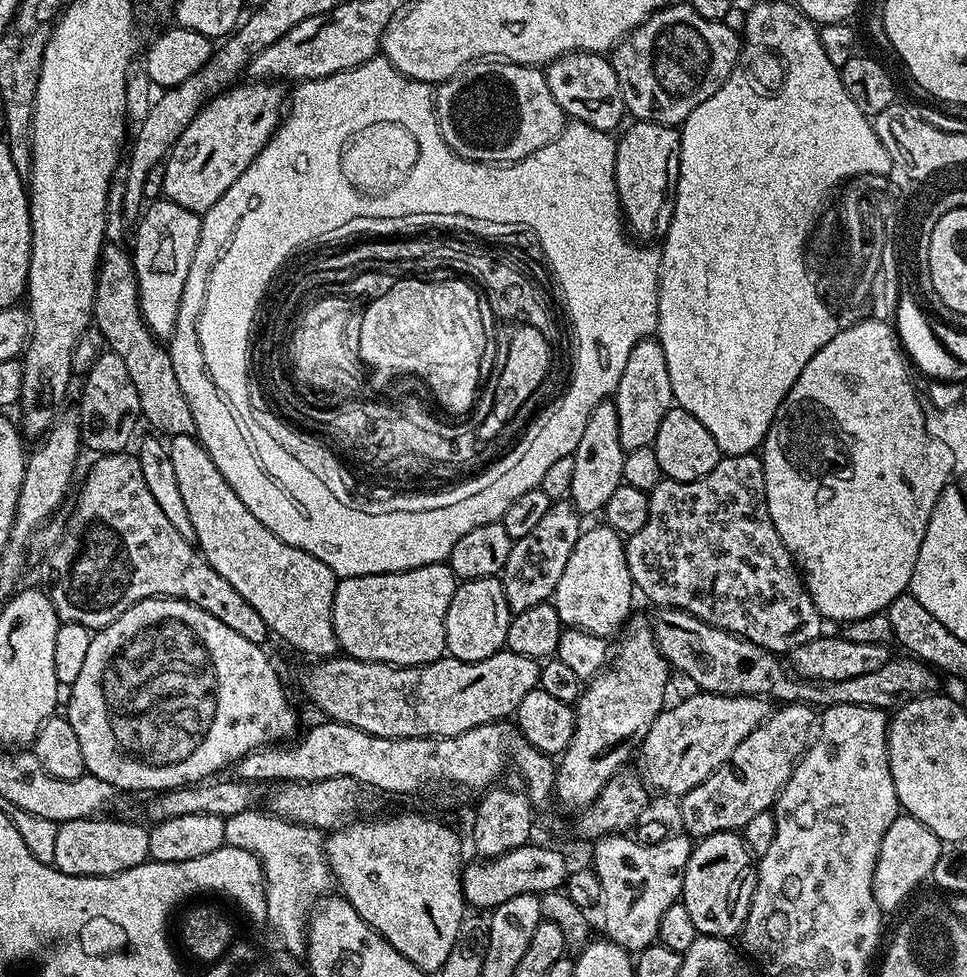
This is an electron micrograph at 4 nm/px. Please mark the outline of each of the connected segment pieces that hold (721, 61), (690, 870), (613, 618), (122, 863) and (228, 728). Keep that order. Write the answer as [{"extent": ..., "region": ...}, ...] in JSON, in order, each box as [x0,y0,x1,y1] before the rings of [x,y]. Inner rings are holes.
[{"extent":[610,2,741,125],"region":[[[673,2],[668,8],[659,8],[646,22],[628,33],[615,48],[610,59],[614,74],[618,74],[618,86],[622,90],[624,107],[629,117],[636,120],[653,120],[655,124],[683,125],[685,118],[706,98],[710,98],[730,78],[740,57],[741,37],[731,28],[731,23],[702,18],[691,3]]]},{"extent":[682,831,756,938],"region":[[[739,831],[710,834],[693,847],[684,871],[682,903],[699,935],[732,938],[735,932],[743,933],[755,889],[756,864]]]},{"extent":[554,527,634,638],"region":[[[585,527],[581,531],[574,550],[570,550],[570,558],[566,558],[566,570],[562,570],[562,578],[558,578],[554,603],[558,610],[558,618],[564,628],[577,628],[595,636],[612,638],[616,631],[619,633],[625,627],[626,621],[633,615],[632,596],[634,597],[634,585],[630,578],[630,570],[626,566],[625,541],[620,533],[613,530],[613,528],[599,527]]]},{"extent":[54,818,150,876],"region":[[[93,818],[91,820],[71,820],[60,825],[58,830],[58,839],[54,845],[54,866],[59,872],[65,872],[71,876],[113,876],[122,870],[130,870],[134,866],[145,863],[149,859],[150,838],[148,837],[148,828],[145,825],[131,824],[128,820],[104,820],[108,818]]]},{"extent":[66,598,297,794],"region":[[[157,598],[143,600],[130,606],[130,610],[122,614],[122,618],[110,622],[93,635],[82,671],[78,673],[78,678],[70,686],[72,697],[68,700],[66,715],[70,726],[74,726],[74,734],[78,734],[87,775],[102,778],[102,782],[110,782],[116,790],[129,788],[132,792],[160,794],[170,788],[183,788],[197,782],[207,781],[223,773],[220,772],[223,768],[231,769],[236,761],[241,760],[256,748],[271,745],[273,742],[284,742],[295,737],[297,735],[296,712],[292,709],[292,704],[288,701],[283,686],[280,685],[280,676],[276,673],[275,666],[268,661],[264,650],[261,645],[242,638],[242,634],[234,634],[234,630],[230,630],[226,622],[218,622],[214,614],[206,614],[206,610],[188,604],[185,600]]]}]

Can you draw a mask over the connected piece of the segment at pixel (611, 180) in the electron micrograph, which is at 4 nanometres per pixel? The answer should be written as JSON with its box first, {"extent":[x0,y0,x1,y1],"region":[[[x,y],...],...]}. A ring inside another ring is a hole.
{"extent":[170,58,661,578],"region":[[[373,58],[373,59],[371,59],[371,60],[367,60],[367,61],[366,61],[366,63],[365,63],[365,64],[359,64],[359,65],[358,65],[358,66],[357,66],[357,67],[356,67],[356,68],[351,68],[351,69],[350,69],[350,70],[346,70],[346,71],[345,71],[345,72],[339,72],[339,73],[338,73],[338,74],[334,74],[334,75],[333,75],[333,76],[324,76],[324,77],[323,77],[323,78],[322,78],[322,79],[321,79],[321,80],[306,80],[306,81],[303,81],[303,82],[300,82],[300,83],[297,83],[297,84],[296,84],[296,85],[295,85],[295,88],[296,88],[296,90],[295,90],[295,91],[294,91],[294,92],[293,92],[293,94],[292,94],[292,92],[291,92],[291,94],[290,94],[290,103],[289,103],[289,104],[288,104],[288,105],[287,105],[287,108],[286,108],[286,115],[285,115],[285,116],[284,116],[284,117],[283,117],[283,119],[281,119],[281,121],[280,121],[280,127],[279,127],[279,128],[277,128],[277,129],[276,129],[276,132],[275,132],[275,133],[274,133],[274,135],[273,135],[273,136],[272,136],[272,137],[271,137],[271,138],[269,138],[269,139],[268,139],[268,145],[267,145],[267,146],[265,146],[265,147],[264,147],[264,149],[262,149],[262,151],[261,151],[261,152],[260,152],[260,153],[259,153],[259,154],[258,154],[258,158],[254,158],[254,162],[250,162],[250,166],[246,166],[246,170],[242,170],[242,178],[238,178],[238,182],[234,182],[234,186],[230,186],[230,190],[226,190],[226,194],[222,194],[222,198],[218,198],[218,202],[214,202],[214,206],[210,206],[210,210],[209,210],[209,211],[208,211],[208,212],[205,212],[205,213],[203,213],[203,215],[201,215],[201,216],[200,216],[200,237],[199,237],[199,238],[198,238],[198,246],[197,246],[197,247],[196,247],[196,249],[195,249],[195,250],[194,250],[194,262],[190,262],[190,274],[189,274],[189,275],[188,275],[188,277],[187,277],[187,278],[186,278],[186,286],[185,286],[185,287],[184,287],[184,292],[183,292],[183,293],[182,293],[182,294],[181,294],[181,295],[180,295],[180,296],[179,296],[179,298],[178,298],[178,303],[177,303],[177,304],[180,304],[180,305],[178,305],[178,306],[177,306],[177,308],[176,308],[176,325],[174,325],[174,326],[173,326],[173,328],[172,328],[172,344],[171,344],[171,343],[170,343],[170,355],[171,355],[171,358],[172,358],[172,365],[173,365],[173,366],[174,366],[174,374],[178,374],[178,386],[182,386],[182,394],[186,394],[186,402],[190,402],[190,414],[194,414],[194,426],[195,426],[195,427],[196,427],[196,431],[195,431],[195,433],[194,433],[194,435],[195,435],[195,437],[196,437],[196,439],[197,439],[197,440],[199,440],[199,441],[200,441],[200,445],[202,445],[202,446],[203,446],[203,448],[205,448],[205,449],[206,449],[206,450],[207,450],[207,452],[208,452],[208,453],[209,453],[209,454],[210,454],[210,458],[214,458],[214,466],[218,466],[218,474],[222,474],[222,478],[226,478],[226,482],[230,482],[230,490],[234,490],[234,494],[238,494],[238,498],[242,498],[242,506],[246,506],[246,510],[250,510],[250,514],[254,514],[254,518],[258,518],[258,522],[262,522],[262,526],[266,526],[266,530],[270,530],[270,534],[274,534],[274,535],[275,535],[275,536],[277,536],[277,537],[278,537],[278,538],[282,538],[282,542],[286,542],[286,543],[287,543],[287,544],[289,544],[289,545],[290,545],[290,546],[294,546],[294,547],[295,547],[295,548],[297,548],[297,549],[298,549],[298,550],[302,550],[302,551],[303,551],[303,552],[305,552],[305,553],[306,553],[306,554],[310,554],[310,555],[311,555],[311,556],[313,556],[313,557],[314,557],[314,558],[318,558],[318,562],[322,562],[322,563],[323,563],[323,564],[324,564],[324,565],[326,565],[326,566],[327,566],[327,567],[328,567],[328,569],[330,569],[330,570],[331,570],[331,572],[335,572],[335,573],[336,573],[336,575],[337,575],[337,577],[340,577],[340,578],[343,578],[343,577],[346,577],[346,576],[369,576],[369,575],[370,575],[370,574],[382,574],[382,573],[383,573],[383,572],[405,572],[405,571],[406,571],[406,570],[410,570],[410,569],[411,569],[411,568],[417,568],[417,567],[418,567],[418,566],[426,566],[426,565],[427,565],[427,564],[439,564],[439,563],[441,563],[441,562],[444,562],[444,561],[447,561],[447,558],[448,558],[448,556],[449,556],[449,554],[451,554],[451,552],[452,552],[452,551],[453,551],[453,550],[454,550],[454,546],[458,546],[458,541],[460,541],[460,539],[461,539],[461,538],[462,538],[462,537],[463,537],[463,536],[464,536],[464,535],[466,535],[466,534],[470,534],[470,530],[474,530],[474,529],[475,529],[475,528],[477,528],[477,527],[478,527],[478,526],[486,526],[486,525],[487,525],[487,524],[494,524],[494,523],[497,523],[497,522],[500,522],[500,521],[503,521],[503,519],[504,519],[504,515],[505,515],[505,514],[506,514],[506,510],[510,510],[510,506],[511,506],[511,504],[512,504],[512,503],[513,503],[513,502],[514,502],[514,501],[516,501],[516,499],[518,499],[518,498],[519,498],[519,497],[520,497],[520,495],[521,495],[521,494],[526,494],[526,490],[534,490],[534,489],[535,489],[535,488],[538,488],[538,487],[540,487],[540,483],[541,483],[541,482],[542,482],[542,478],[543,478],[543,476],[545,476],[545,474],[546,474],[546,473],[548,473],[548,472],[549,472],[549,471],[550,471],[550,466],[554,466],[554,462],[558,462],[558,461],[559,461],[559,460],[560,460],[560,459],[561,459],[561,458],[566,458],[566,457],[567,457],[567,456],[570,456],[570,455],[571,455],[571,454],[572,454],[572,452],[573,452],[573,451],[574,451],[574,450],[578,450],[578,442],[579,442],[579,440],[581,440],[581,438],[582,438],[582,430],[583,430],[583,429],[584,429],[584,427],[585,427],[585,426],[586,426],[586,422],[587,422],[587,421],[588,421],[588,419],[589,419],[589,418],[590,418],[590,414],[591,414],[591,413],[592,413],[592,411],[593,411],[593,410],[594,410],[594,406],[598,406],[598,405],[599,405],[599,404],[600,404],[600,403],[602,403],[602,401],[603,401],[603,400],[606,400],[606,399],[609,399],[609,397],[611,397],[611,396],[612,396],[612,395],[613,395],[613,393],[615,393],[615,390],[616,390],[616,387],[617,387],[617,386],[618,386],[618,382],[619,382],[619,381],[620,381],[620,379],[621,379],[621,378],[622,378],[622,370],[626,370],[626,358],[630,358],[630,350],[634,350],[634,346],[635,346],[635,345],[636,345],[636,344],[637,344],[637,342],[638,342],[638,341],[640,341],[640,340],[646,340],[646,339],[649,339],[649,337],[651,337],[651,336],[652,336],[652,335],[653,335],[653,333],[655,333],[655,332],[656,332],[656,324],[655,324],[655,323],[654,323],[654,318],[658,318],[658,308],[654,308],[654,306],[658,306],[658,290],[659,290],[659,289],[660,289],[660,254],[661,254],[661,249],[660,249],[660,248],[659,248],[659,247],[656,247],[656,246],[641,246],[641,245],[640,245],[640,244],[639,244],[639,243],[636,243],[636,242],[633,242],[633,241],[632,241],[632,240],[631,240],[631,239],[629,239],[629,237],[628,237],[628,236],[627,236],[627,235],[626,235],[626,228],[625,228],[625,225],[624,225],[624,224],[623,224],[623,223],[622,223],[622,209],[621,209],[621,206],[620,206],[620,199],[619,199],[619,198],[618,198],[618,194],[617,194],[617,193],[616,193],[616,175],[615,175],[615,174],[614,174],[614,166],[615,166],[615,165],[616,165],[616,140],[615,140],[615,139],[614,139],[614,136],[613,136],[613,133],[610,133],[610,132],[603,132],[603,131],[602,131],[602,130],[594,130],[594,126],[586,126],[586,125],[585,125],[585,124],[578,124],[578,123],[575,123],[575,122],[572,122],[572,123],[569,123],[569,124],[568,124],[568,125],[567,125],[567,127],[565,127],[565,129],[564,129],[564,131],[563,131],[563,132],[561,132],[561,134],[560,134],[560,136],[559,136],[559,138],[558,138],[558,139],[556,139],[556,140],[551,140],[551,142],[549,142],[549,144],[547,144],[547,145],[546,145],[546,146],[542,146],[542,147],[541,147],[541,148],[539,148],[539,149],[538,149],[538,150],[534,150],[534,154],[530,154],[530,155],[529,155],[529,156],[527,156],[527,157],[526,157],[526,158],[522,158],[522,159],[521,159],[521,160],[518,160],[518,161],[516,161],[516,163],[515,163],[515,164],[509,164],[509,165],[507,165],[507,166],[497,166],[497,165],[494,165],[494,164],[479,164],[479,162],[478,162],[478,161],[477,161],[477,160],[467,160],[467,159],[466,159],[466,158],[462,158],[462,157],[461,157],[461,156],[459,156],[459,155],[458,155],[458,154],[454,154],[454,150],[450,150],[450,146],[446,146],[446,138],[442,138],[442,130],[441,130],[441,129],[440,129],[440,127],[439,127],[439,126],[438,126],[438,118],[437,118],[437,117],[436,117],[436,101],[435,101],[435,99],[434,99],[434,92],[433,92],[433,89],[432,89],[432,88],[431,88],[431,87],[429,87],[429,85],[427,85],[427,84],[425,84],[425,83],[424,83],[424,81],[423,81],[423,80],[412,80],[412,79],[411,79],[411,78],[410,78],[410,77],[409,77],[409,76],[404,76],[404,75],[403,75],[403,74],[401,74],[401,73],[400,73],[400,71],[399,71],[399,70],[398,70],[398,69],[396,69],[396,67],[394,67],[394,66],[393,66],[393,65],[392,65],[392,64],[391,64],[391,62],[390,62],[390,61],[389,61],[389,60],[387,60],[387,58]],[[344,136],[356,136],[356,144],[340,144],[340,140],[344,140]],[[348,156],[352,156],[352,160],[356,160],[356,164],[352,164],[352,172],[356,172],[356,176],[344,176],[344,180],[348,180],[348,184],[352,184],[352,188],[356,188],[356,192],[360,192],[360,196],[368,196],[368,200],[376,200],[376,196],[388,196],[388,192],[396,192],[396,188],[400,188],[400,184],[404,184],[404,180],[408,180],[408,204],[412,204],[412,208],[416,208],[416,200],[420,200],[420,212],[437,212],[437,213],[438,213],[438,214],[439,214],[439,216],[441,216],[441,217],[442,217],[442,218],[465,218],[465,219],[466,219],[466,220],[467,220],[467,221],[470,221],[470,222],[483,222],[483,223],[484,223],[484,224],[485,224],[485,225],[489,225],[489,224],[493,224],[493,223],[494,223],[494,222],[507,222],[507,221],[525,221],[525,223],[527,223],[527,224],[532,224],[532,226],[533,226],[533,228],[536,228],[536,232],[538,232],[538,233],[539,233],[539,235],[540,235],[540,240],[542,240],[542,241],[544,241],[544,249],[547,249],[547,257],[549,257],[549,258],[550,258],[550,260],[551,260],[551,261],[552,261],[552,264],[553,264],[553,265],[555,265],[555,270],[556,270],[556,271],[558,271],[558,272],[559,272],[559,278],[560,278],[560,280],[561,280],[561,281],[562,281],[562,283],[563,283],[563,287],[564,287],[564,293],[565,293],[565,294],[566,294],[566,295],[567,295],[567,297],[568,297],[568,300],[569,300],[569,305],[570,305],[570,307],[571,307],[571,311],[570,311],[570,315],[571,315],[571,317],[572,317],[572,318],[574,318],[574,321],[575,321],[575,324],[576,324],[576,332],[580,332],[580,364],[576,364],[576,384],[572,384],[572,387],[571,387],[571,388],[570,388],[570,390],[569,390],[569,391],[568,391],[568,393],[567,393],[567,395],[566,395],[566,398],[565,398],[565,399],[564,399],[564,401],[563,401],[563,403],[559,403],[559,404],[558,404],[558,406],[557,406],[557,407],[554,407],[554,408],[551,408],[551,409],[550,409],[550,410],[549,410],[549,411],[546,411],[546,412],[544,412],[544,415],[542,415],[542,416],[539,416],[539,419],[537,419],[537,420],[536,420],[536,425],[535,425],[535,426],[533,426],[533,428],[531,428],[531,431],[530,431],[530,432],[528,432],[528,437],[526,437],[526,444],[525,444],[525,446],[524,446],[524,449],[523,449],[523,451],[522,451],[522,452],[521,452],[521,453],[520,453],[520,455],[519,455],[519,456],[517,456],[517,457],[516,457],[516,459],[515,459],[515,460],[513,460],[513,461],[512,461],[512,463],[511,463],[511,464],[509,464],[509,465],[508,465],[508,467],[507,467],[507,468],[505,468],[505,469],[503,469],[503,470],[501,470],[501,471],[499,471],[499,472],[497,472],[497,473],[496,473],[496,474],[495,474],[495,475],[494,475],[494,476],[492,476],[492,478],[491,478],[491,479],[490,479],[490,480],[488,480],[488,481],[487,481],[487,482],[484,482],[484,483],[481,483],[481,484],[480,484],[480,485],[479,485],[479,486],[476,486],[476,487],[473,487],[473,488],[472,488],[472,489],[471,489],[471,490],[468,490],[468,491],[465,491],[465,492],[464,492],[464,493],[463,493],[463,494],[460,494],[460,495],[458,495],[458,496],[456,496],[456,497],[455,497],[455,498],[452,498],[452,499],[449,499],[449,500],[448,500],[448,501],[447,501],[447,502],[440,502],[440,503],[437,503],[437,504],[436,504],[436,505],[435,505],[435,506],[426,506],[426,501],[425,501],[425,500],[423,500],[423,499],[422,499],[422,497],[421,497],[421,496],[420,496],[420,495],[418,495],[418,494],[417,494],[417,493],[416,493],[416,492],[415,492],[415,493],[414,493],[414,494],[406,494],[406,495],[405,495],[405,496],[403,496],[403,497],[402,497],[402,498],[394,498],[394,497],[393,497],[393,496],[390,496],[390,497],[387,497],[387,499],[385,499],[385,500],[384,500],[384,501],[383,501],[383,502],[380,502],[380,503],[384,503],[384,504],[376,504],[376,505],[374,505],[374,506],[373,506],[373,508],[371,508],[371,506],[372,506],[372,504],[371,504],[371,503],[368,503],[368,502],[366,502],[366,503],[364,503],[364,504],[363,504],[363,505],[362,505],[362,506],[361,506],[361,507],[360,507],[360,512],[348,512],[348,508],[344,508],[344,504],[336,504],[336,500],[332,500],[332,496],[328,496],[328,492],[330,492],[330,494],[332,494],[332,492],[334,492],[334,494],[336,494],[336,496],[338,496],[338,498],[340,498],[340,500],[344,500],[344,484],[340,484],[340,472],[336,472],[336,463],[334,463],[334,458],[336,458],[336,457],[338,457],[338,456],[340,456],[340,460],[344,460],[344,465],[346,465],[346,464],[348,464],[348,468],[352,468],[352,472],[356,472],[356,475],[355,475],[355,476],[360,476],[360,462],[359,462],[359,461],[360,461],[360,446],[362,446],[362,440],[366,440],[366,438],[368,438],[368,432],[370,432],[370,430],[368,430],[368,426],[366,426],[366,424],[368,424],[368,416],[366,416],[366,412],[360,412],[360,406],[350,406],[350,404],[344,404],[344,406],[342,406],[342,410],[336,410],[336,412],[312,412],[312,428],[313,428],[313,430],[314,430],[314,431],[315,431],[315,432],[316,432],[316,434],[318,434],[318,435],[322,435],[322,436],[324,436],[324,437],[326,437],[326,438],[330,438],[330,440],[331,440],[331,441],[332,441],[332,444],[336,444],[336,442],[348,442],[348,448],[340,448],[340,452],[336,452],[336,455],[334,455],[334,456],[328,456],[328,452],[320,452],[320,448],[316,448],[316,444],[308,444],[308,440],[303,440],[303,439],[302,439],[302,434],[301,434],[301,433],[300,433],[300,432],[295,432],[295,431],[294,431],[294,430],[292,430],[292,429],[291,429],[291,426],[293,426],[293,425],[295,425],[295,424],[300,424],[300,420],[296,420],[296,416],[284,416],[284,417],[282,417],[282,419],[281,419],[281,417],[279,417],[279,416],[277,416],[277,415],[276,415],[276,413],[275,413],[275,412],[273,412],[273,411],[271,411],[271,410],[266,410],[266,411],[264,411],[264,412],[265,412],[265,413],[264,413],[264,414],[263,414],[263,412],[262,412],[262,411],[260,411],[260,410],[254,410],[254,408],[246,408],[246,406],[254,406],[254,400],[253,400],[253,397],[252,397],[252,396],[251,396],[251,395],[248,395],[248,372],[249,372],[249,373],[250,373],[250,359],[249,359],[249,357],[248,357],[248,353],[246,353],[246,351],[245,351],[245,332],[248,332],[248,322],[249,322],[249,317],[250,317],[250,316],[252,316],[252,309],[253,309],[253,305],[254,305],[254,304],[256,304],[256,300],[257,300],[257,297],[258,297],[258,296],[260,296],[260,291],[261,291],[261,289],[262,289],[262,288],[264,288],[264,284],[265,284],[265,280],[268,280],[268,276],[269,276],[269,273],[272,273],[272,270],[273,270],[273,268],[276,268],[276,264],[278,264],[278,263],[279,263],[279,262],[280,262],[280,260],[281,260],[281,257],[283,257],[283,256],[284,256],[284,255],[285,255],[285,253],[287,253],[287,252],[288,252],[288,251],[289,251],[289,249],[290,249],[290,248],[292,248],[292,246],[293,246],[293,245],[296,245],[296,244],[299,244],[299,243],[300,243],[300,242],[301,242],[301,241],[304,241],[304,240],[308,240],[308,237],[313,237],[313,236],[316,236],[316,235],[318,235],[318,234],[319,234],[319,233],[324,233],[324,232],[329,232],[329,229],[337,229],[337,227],[338,227],[338,226],[343,226],[343,224],[344,224],[344,223],[345,223],[345,222],[347,222],[347,221],[348,221],[348,220],[352,220],[352,219],[353,219],[353,218],[354,218],[354,217],[355,217],[355,216],[356,216],[356,204],[348,204],[348,188],[344,188],[344,180],[340,180],[340,172],[348,172]],[[251,412],[252,412],[252,424],[253,424],[253,426],[254,426],[254,427],[255,427],[255,428],[257,428],[257,430],[258,430],[258,436],[259,436],[259,437],[260,437],[260,439],[261,439],[261,441],[263,441],[263,443],[264,443],[264,444],[265,444],[265,445],[267,445],[267,447],[268,447],[268,480],[270,480],[270,482],[274,482],[274,484],[276,484],[276,488],[278,488],[278,490],[280,490],[280,492],[282,492],[282,496],[274,496],[274,494],[264,494],[264,496],[268,496],[268,498],[264,498],[264,496],[262,496],[262,494],[256,494],[256,484],[250,484],[250,482],[254,482],[254,480],[252,480],[252,476],[254,476],[254,474],[248,474],[248,470],[244,470],[244,442],[242,442],[242,436],[246,436],[246,438],[248,438],[248,440],[253,440],[253,439],[254,439],[254,437],[256,437],[256,436],[250,436],[250,434],[248,434],[248,430],[250,430],[250,428],[248,428],[248,426],[246,426],[246,424],[248,424],[248,420],[246,420],[246,414],[251,414]]]}

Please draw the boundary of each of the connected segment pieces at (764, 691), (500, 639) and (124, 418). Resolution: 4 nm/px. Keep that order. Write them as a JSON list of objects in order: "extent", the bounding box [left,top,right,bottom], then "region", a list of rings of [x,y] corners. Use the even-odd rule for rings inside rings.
[{"extent":[650,608,937,710],"region":[[[656,608],[653,613],[650,623],[660,655],[675,671],[677,668],[686,679],[693,680],[701,692],[713,692],[719,696],[762,696],[773,701],[780,700],[776,702],[799,702],[809,706],[820,704],[821,709],[830,706],[866,706],[892,710],[937,691],[937,673],[923,660],[907,654],[900,654],[897,660],[896,657],[890,658],[870,674],[842,678],[842,682],[802,680],[789,671],[777,653],[768,652],[733,632],[712,628],[689,612],[677,608]]]},{"extent":[444,577,513,662],"region":[[[497,577],[457,583],[456,593],[450,602],[450,610],[446,610],[444,642],[447,655],[466,662],[478,662],[482,658],[490,658],[507,645],[513,615],[506,602],[504,587],[500,585]]]},{"extent":[80,350,141,454],"region":[[[105,350],[90,366],[88,375],[83,377],[84,389],[80,392],[80,442],[92,454],[122,452],[129,447],[132,435],[136,432],[136,423],[141,423],[138,390],[134,390],[134,382],[130,382],[130,373],[126,370],[126,362],[118,358],[118,354]]]}]

